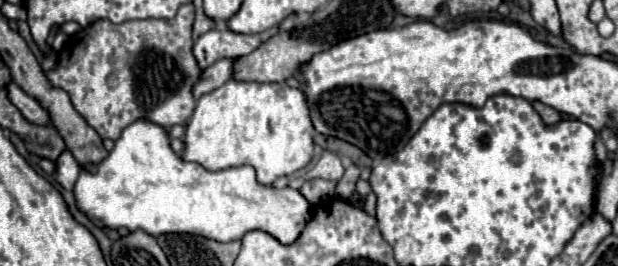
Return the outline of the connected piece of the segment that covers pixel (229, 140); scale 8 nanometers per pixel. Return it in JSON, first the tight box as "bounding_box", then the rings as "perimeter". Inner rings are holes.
{"bounding_box":[184,81,314,185],"perimeter":[[[226,81],[198,99],[184,133],[184,161],[200,163],[208,171],[252,165],[262,185],[308,165],[314,149],[314,127],[304,93],[282,83]]]}

